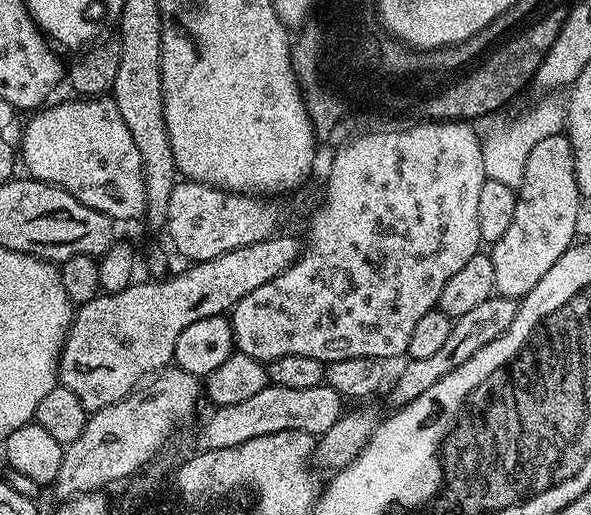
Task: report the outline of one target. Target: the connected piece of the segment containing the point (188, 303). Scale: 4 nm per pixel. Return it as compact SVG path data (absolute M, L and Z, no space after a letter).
M278 233L272 239L264 239L255 245L243 245L219 257L211 257L211 261L186 266L186 271L181 271L178 275L173 273L166 278L148 281L149 283L134 281L119 293L102 293L91 301L80 304L76 308L73 324L65 334L65 344L61 350L61 363L57 367L60 386L71 389L71 393L79 397L86 412L92 413L105 406L115 405L119 400L132 395L154 373L173 363L175 341L179 341L179 333L183 333L187 325L195 325L195 321L203 321L203 317L232 312L234 305L243 301L251 289L259 289L259 285L275 281L279 273L283 273L301 258L302 250L302 240L297 240L293 235Z

